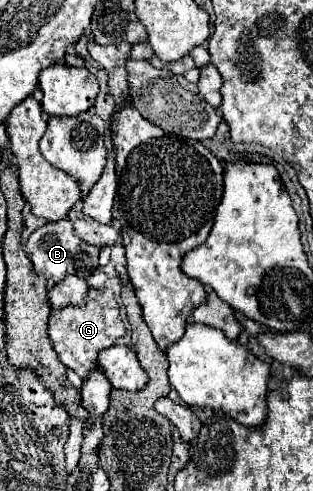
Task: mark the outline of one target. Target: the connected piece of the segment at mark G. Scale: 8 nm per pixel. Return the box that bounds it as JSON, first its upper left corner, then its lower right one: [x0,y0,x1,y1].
[48,288,126,380]

